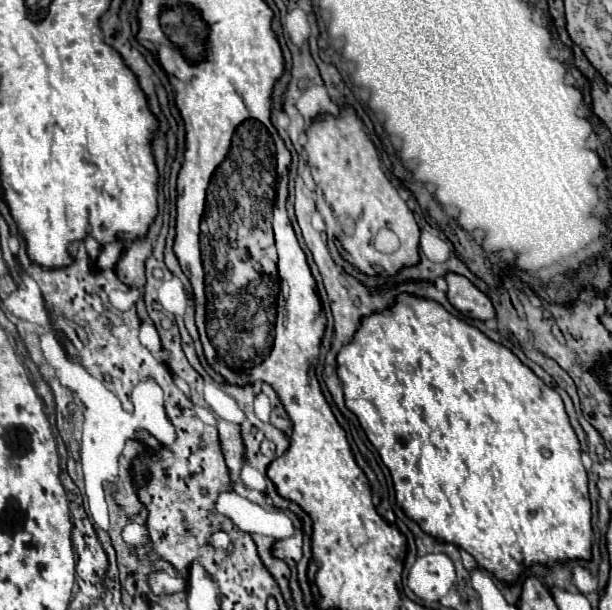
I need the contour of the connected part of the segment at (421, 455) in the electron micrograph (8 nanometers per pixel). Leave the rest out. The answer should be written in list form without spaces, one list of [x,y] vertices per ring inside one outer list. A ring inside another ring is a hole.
[[[402,292],[396,296],[394,306],[382,312],[364,316],[360,320],[358,332],[352,336],[350,342],[342,346],[336,360],[338,360],[338,378],[344,388],[346,408],[356,414],[368,440],[378,450],[382,462],[390,470],[392,484],[396,490],[396,504],[404,510],[408,518],[416,520],[426,534],[442,542],[452,542],[464,548],[466,552],[474,556],[474,560],[486,572],[492,572],[498,580],[508,582],[508,584],[512,584],[526,566],[536,564],[536,562],[546,564],[550,560],[574,560],[574,558],[588,560],[590,558],[592,512],[590,512],[586,470],[580,460],[580,442],[568,422],[560,394],[552,390],[550,386],[546,386],[526,364],[522,364],[514,356],[512,350],[490,340],[476,326],[466,324],[464,320],[456,318],[438,302]]]

